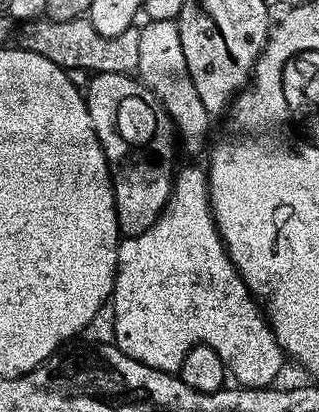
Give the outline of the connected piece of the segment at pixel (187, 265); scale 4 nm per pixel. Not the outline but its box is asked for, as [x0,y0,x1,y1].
[111,166,287,388]

